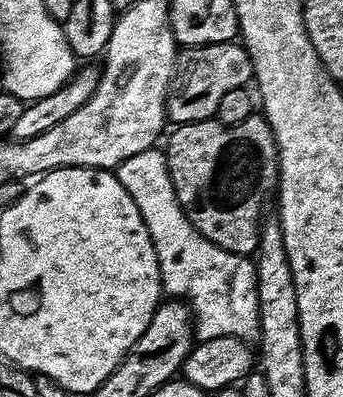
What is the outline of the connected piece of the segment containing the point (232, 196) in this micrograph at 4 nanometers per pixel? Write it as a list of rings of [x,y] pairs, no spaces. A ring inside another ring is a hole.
[[[254,114],[247,117],[243,122],[238,124],[224,124],[219,122],[216,118],[212,120],[200,120],[199,122],[191,122],[190,124],[178,124],[172,129],[174,132],[168,133],[169,145],[164,145],[163,151],[167,158],[167,170],[171,174],[171,182],[177,191],[177,197],[184,208],[187,218],[196,226],[203,235],[211,242],[215,242],[215,246],[219,246],[228,252],[234,252],[240,256],[252,257],[257,251],[257,243],[261,237],[261,222],[263,219],[263,211],[261,207],[265,204],[265,199],[271,196],[271,190],[277,187],[277,178],[279,169],[277,166],[277,140],[273,137],[273,131],[268,122],[266,122],[264,115]]]

